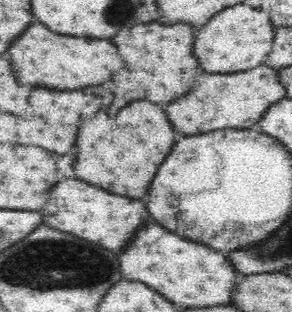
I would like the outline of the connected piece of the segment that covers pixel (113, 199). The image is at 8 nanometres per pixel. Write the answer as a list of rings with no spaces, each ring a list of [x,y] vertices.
[[[63,178],[55,184],[53,190],[50,190],[47,204],[38,212],[47,226],[97,243],[115,254],[119,254],[126,247],[141,225],[153,221],[144,200],[117,196],[75,178]]]

